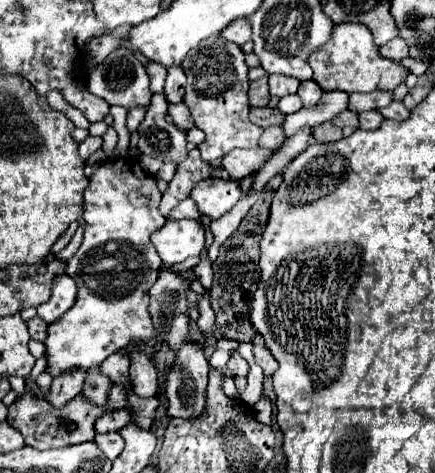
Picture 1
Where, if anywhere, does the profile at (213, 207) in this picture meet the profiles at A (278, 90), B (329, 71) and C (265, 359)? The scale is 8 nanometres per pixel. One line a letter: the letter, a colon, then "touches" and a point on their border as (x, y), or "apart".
A: apart
B: apart
C: apart

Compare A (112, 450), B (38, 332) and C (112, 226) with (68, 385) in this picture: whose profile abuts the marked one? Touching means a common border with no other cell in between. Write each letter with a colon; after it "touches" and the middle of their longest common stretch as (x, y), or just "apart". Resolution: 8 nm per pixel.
A: apart
B: apart
C: touches (70, 369)

